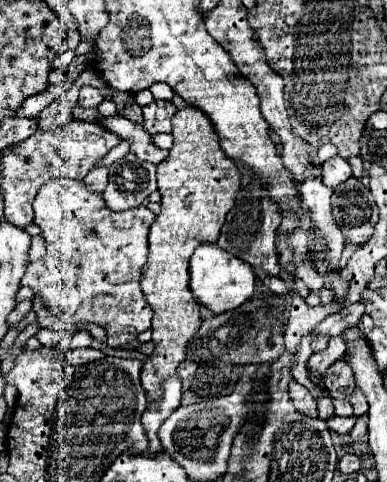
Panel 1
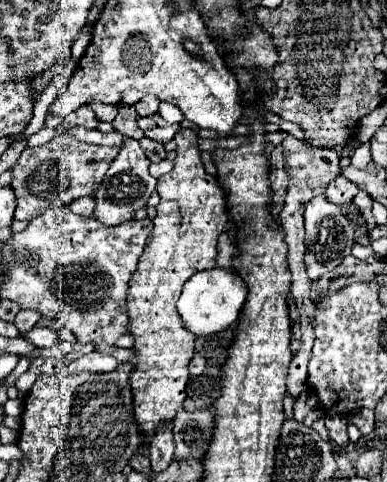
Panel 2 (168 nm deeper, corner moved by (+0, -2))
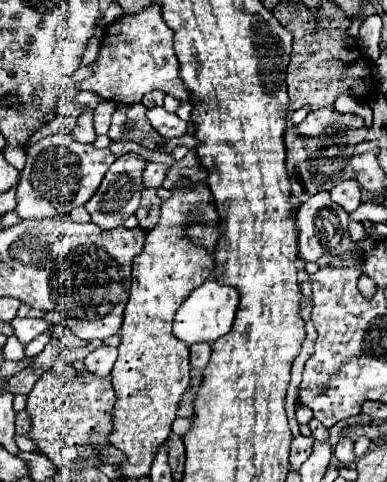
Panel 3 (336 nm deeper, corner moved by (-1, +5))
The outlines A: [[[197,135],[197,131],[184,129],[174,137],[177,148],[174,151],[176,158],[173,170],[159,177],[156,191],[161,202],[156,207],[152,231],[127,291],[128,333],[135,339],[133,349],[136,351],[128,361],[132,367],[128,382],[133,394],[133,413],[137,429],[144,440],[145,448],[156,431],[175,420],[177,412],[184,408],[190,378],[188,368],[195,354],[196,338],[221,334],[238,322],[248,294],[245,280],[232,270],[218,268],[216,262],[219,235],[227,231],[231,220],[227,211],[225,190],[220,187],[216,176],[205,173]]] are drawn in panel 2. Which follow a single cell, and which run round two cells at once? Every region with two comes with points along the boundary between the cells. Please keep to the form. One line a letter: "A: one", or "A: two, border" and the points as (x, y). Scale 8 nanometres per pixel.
A: two, border (217, 268), (214, 267), (195, 272), (184, 283), (175, 303), (181, 324), (195, 338)

